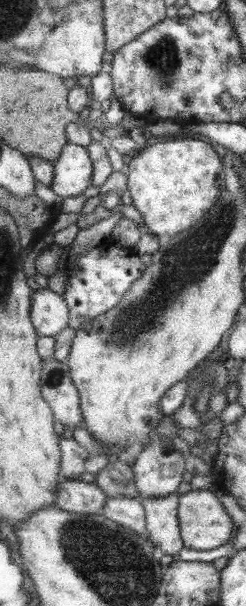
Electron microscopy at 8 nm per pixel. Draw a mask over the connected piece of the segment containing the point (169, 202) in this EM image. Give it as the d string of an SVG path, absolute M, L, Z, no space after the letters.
M173 139L145 145L138 155L129 161L124 171L126 190L129 191L132 200L130 204L133 204L135 210L139 212L147 232L164 241L193 226L203 214L212 208L218 199L217 196L220 196L223 190L223 170L221 170L221 162L217 154L211 150L210 145L207 146L205 142L197 139Z

